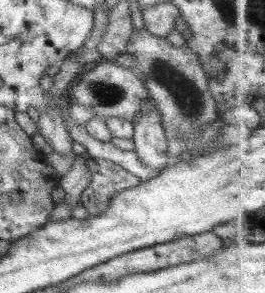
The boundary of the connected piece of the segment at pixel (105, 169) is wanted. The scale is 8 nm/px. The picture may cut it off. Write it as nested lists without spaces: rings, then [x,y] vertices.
[[[87,152],[81,155],[86,158],[90,170],[90,183],[81,195],[79,204],[83,205],[90,216],[105,213],[110,200],[118,192],[135,188],[142,183],[134,174],[115,162],[93,158]]]

